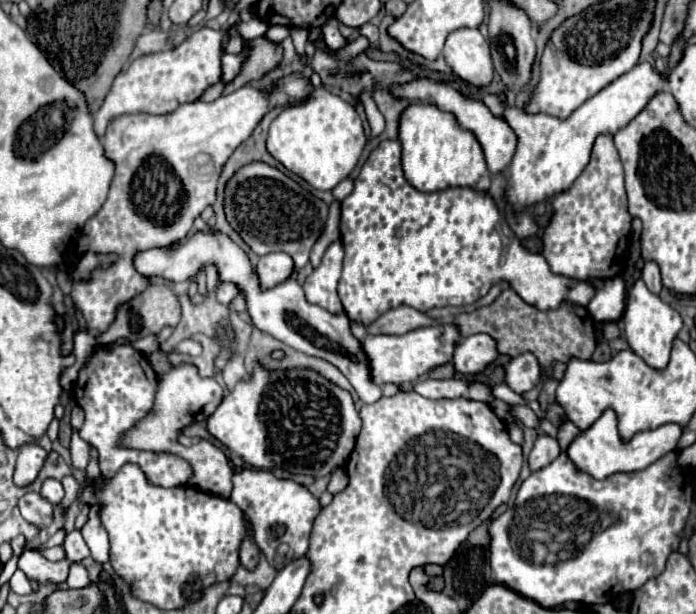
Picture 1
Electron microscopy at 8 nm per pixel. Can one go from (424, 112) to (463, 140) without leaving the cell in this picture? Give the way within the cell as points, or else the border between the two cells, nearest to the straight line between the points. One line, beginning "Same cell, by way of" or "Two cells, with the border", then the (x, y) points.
Same cell, by way of (441, 127)

